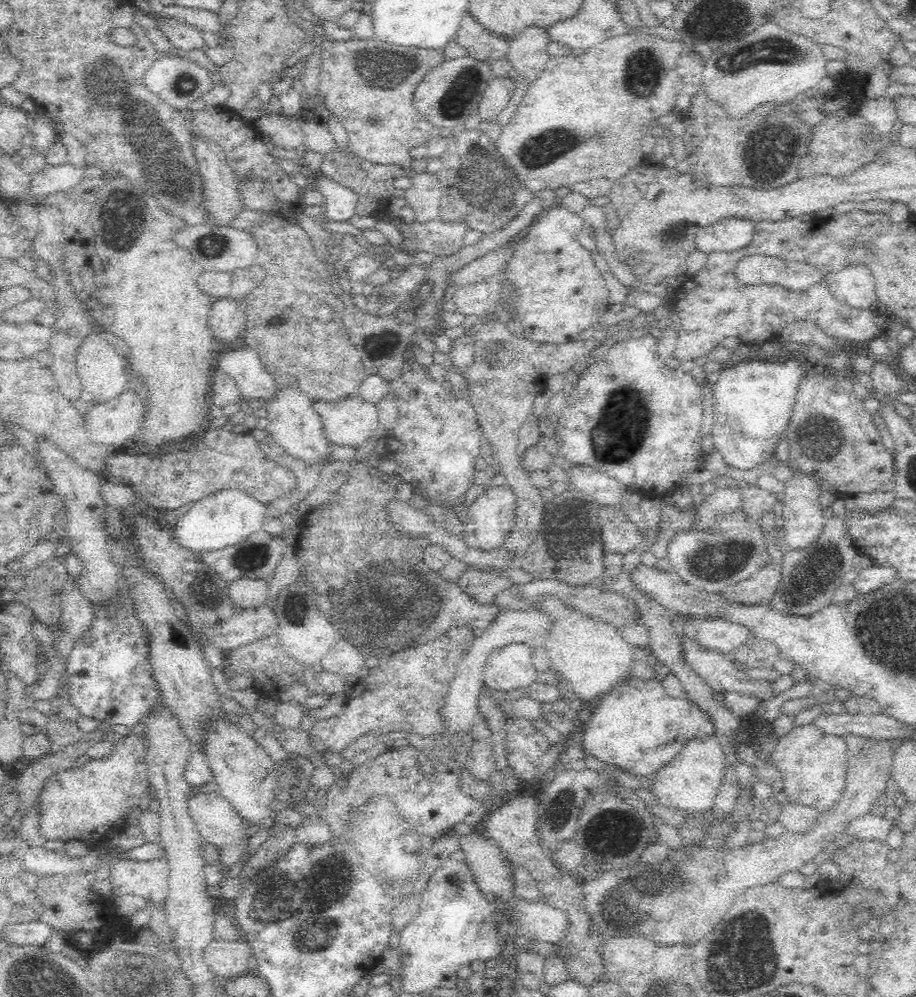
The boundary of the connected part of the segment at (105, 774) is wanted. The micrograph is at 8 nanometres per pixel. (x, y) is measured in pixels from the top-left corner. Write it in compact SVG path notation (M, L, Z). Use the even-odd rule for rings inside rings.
M144 733L125 735L120 739L110 754L100 760L90 760L83 766L73 768L50 776L46 780L38 797L40 805L40 829L45 840L84 840L90 846L98 846L100 840L112 826L120 826L124 816L130 814L143 796L151 796L149 790L149 764L146 759L147 746Z

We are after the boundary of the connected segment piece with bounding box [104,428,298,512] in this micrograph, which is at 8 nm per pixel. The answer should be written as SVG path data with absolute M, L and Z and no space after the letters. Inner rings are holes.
M210 428L204 437L194 444L194 448L184 450L184 452L174 452L174 454L166 452L166 454L154 456L154 458L152 456L112 454L106 458L106 464L104 464L104 475L106 474L112 478L112 481L121 481L124 484L132 485L144 504L162 512L186 508L186 505L194 504L204 496L229 488L240 489L252 498L266 504L272 499L290 494L298 484L294 473L264 456L259 443L250 431L234 434L228 430L214 428Z

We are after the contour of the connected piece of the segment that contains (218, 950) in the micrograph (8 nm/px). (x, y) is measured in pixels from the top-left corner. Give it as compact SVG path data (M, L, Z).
M214 938L203 948L203 961L218 978L238 978L251 972L254 955L246 942L230 942Z

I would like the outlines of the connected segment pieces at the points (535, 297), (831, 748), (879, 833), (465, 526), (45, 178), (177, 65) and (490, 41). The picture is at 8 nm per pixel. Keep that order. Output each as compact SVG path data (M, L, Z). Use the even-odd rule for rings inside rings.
M562 201L554 207L547 208L527 228L521 236L520 244L514 252L510 262L506 264L505 271L509 282L516 282L522 290L522 296L518 296L518 314L522 318L524 337L536 343L565 344L578 340L578 334L582 328L588 328L597 323L609 307L609 289L602 280L602 274L594 268L594 255L582 250L578 244L578 232L584 227L582 217L576 212L570 211Z
M815 723L793 725L789 732L777 738L776 750L767 762L782 773L779 790L792 802L800 802L804 806L814 806L820 813L828 810L842 796L846 784L847 746L843 737L822 732Z
M872 812L863 815L854 820L854 823L846 828L845 833L852 835L854 840L858 841L886 842L894 824L890 815L876 816Z
M506 482L488 486L486 490L470 503L467 516L462 523L462 536L467 549L492 550L506 542L510 530L516 522L516 496L513 488Z
M69 161L64 164L51 165L46 164L44 170L32 173L32 190L38 194L30 194L29 196L38 196L40 199L46 199L48 195L54 192L64 192L72 186L76 186L84 176L84 167L74 166Z
M180 55L157 56L151 63L142 76L144 84L178 111L188 108L194 100L202 100L202 96L212 90L214 80L210 72L190 59ZM180 78L192 80L194 88L180 94L176 85Z
M466 14L454 40L474 60L490 62L491 64L492 60L498 60L498 58L506 56L509 38L500 38L500 36L488 32L470 14Z

